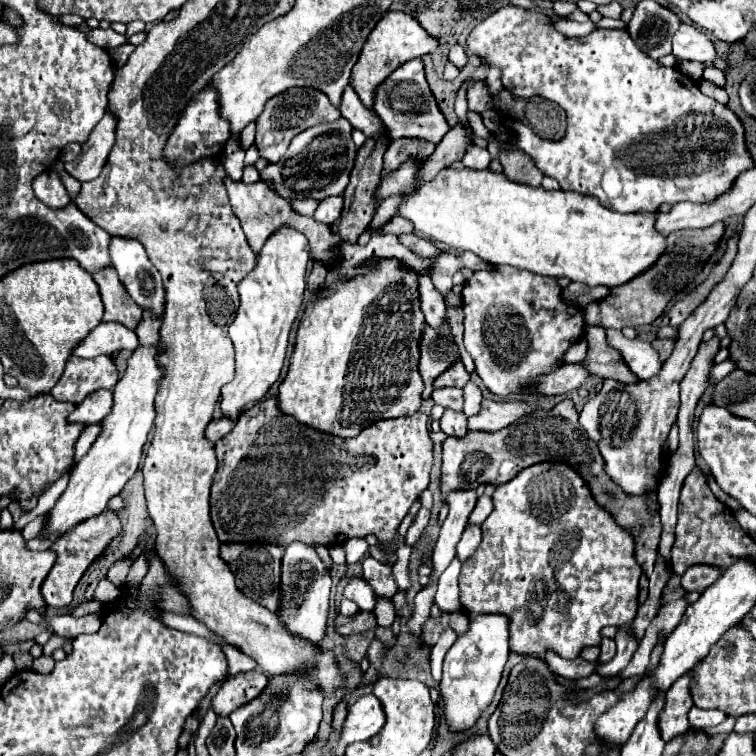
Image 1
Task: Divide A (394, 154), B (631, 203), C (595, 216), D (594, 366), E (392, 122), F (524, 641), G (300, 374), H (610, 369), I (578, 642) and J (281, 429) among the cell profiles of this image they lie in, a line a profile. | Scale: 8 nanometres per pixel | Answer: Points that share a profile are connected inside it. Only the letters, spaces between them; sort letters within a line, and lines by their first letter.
A
B
C
D H
E
F I
G
J

